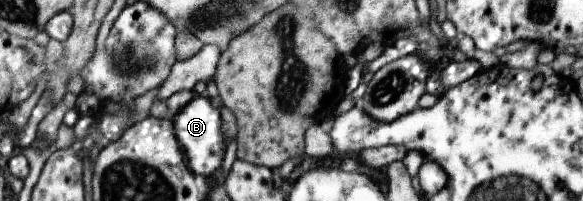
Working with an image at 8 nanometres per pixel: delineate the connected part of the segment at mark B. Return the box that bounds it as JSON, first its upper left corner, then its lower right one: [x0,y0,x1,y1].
[172,95,226,179]

